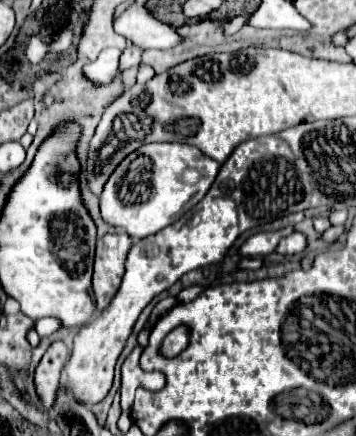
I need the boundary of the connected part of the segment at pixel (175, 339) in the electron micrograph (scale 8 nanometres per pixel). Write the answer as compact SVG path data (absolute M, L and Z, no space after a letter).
M178 326L174 328L160 344L160 354L164 358L176 358L188 346L188 328Z

